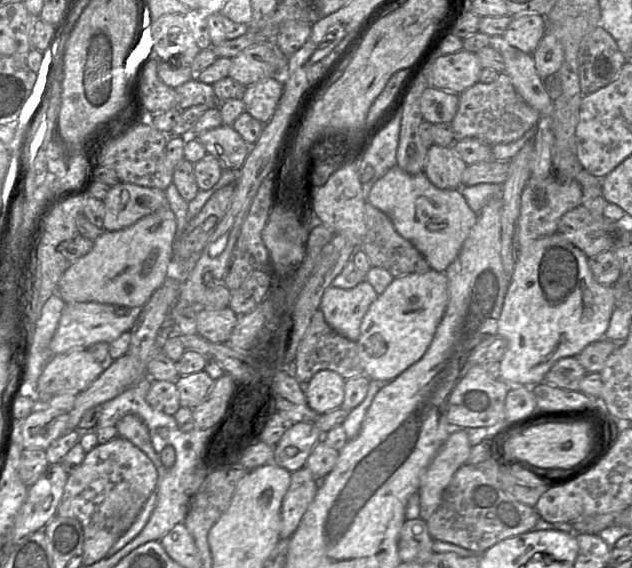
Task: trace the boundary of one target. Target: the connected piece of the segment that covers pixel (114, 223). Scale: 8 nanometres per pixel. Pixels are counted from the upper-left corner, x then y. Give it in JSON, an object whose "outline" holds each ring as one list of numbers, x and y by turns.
{"outline":[[119,181,109,186,102,201,102,230,112,232,127,228,155,212,166,204,166,197,164,190]]}

